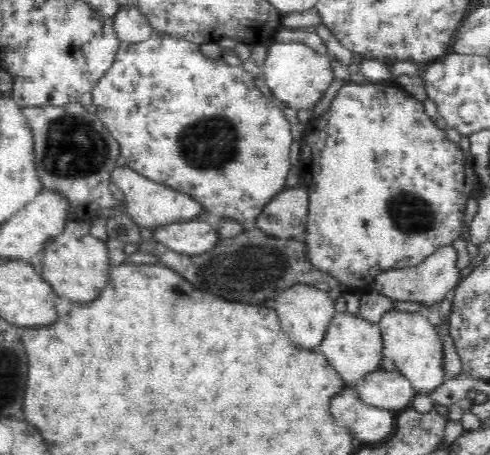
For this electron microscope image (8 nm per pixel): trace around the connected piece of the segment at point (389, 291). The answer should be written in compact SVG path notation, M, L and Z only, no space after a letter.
M450 244L439 246L417 265L381 271L373 279L373 287L381 295L395 301L411 300L411 303L431 307L431 305L435 305L439 301L443 301L445 297L449 297L453 288L457 287L459 272L459 269L457 269L457 250Z

